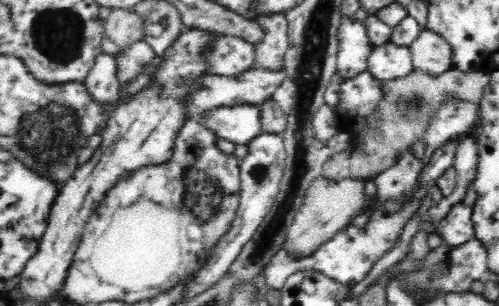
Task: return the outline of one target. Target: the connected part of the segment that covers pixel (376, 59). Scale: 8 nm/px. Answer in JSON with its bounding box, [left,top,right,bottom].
[366,41,414,80]

